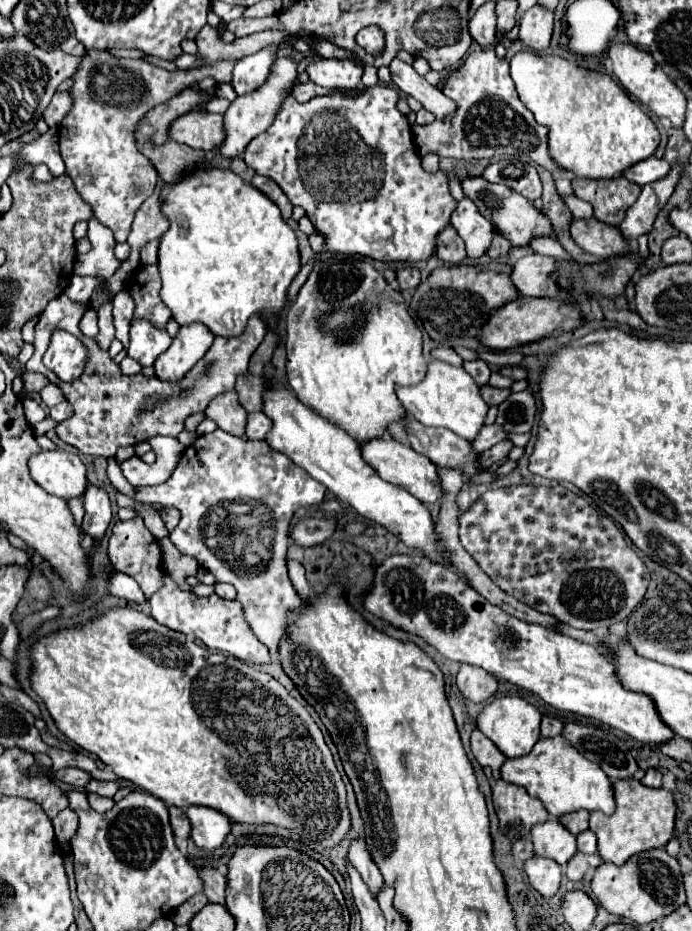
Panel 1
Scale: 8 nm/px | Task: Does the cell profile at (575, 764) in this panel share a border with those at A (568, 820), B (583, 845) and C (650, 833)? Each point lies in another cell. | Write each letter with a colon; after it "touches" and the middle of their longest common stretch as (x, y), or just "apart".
A: touches (574, 811)
B: apart
C: touches (613, 800)

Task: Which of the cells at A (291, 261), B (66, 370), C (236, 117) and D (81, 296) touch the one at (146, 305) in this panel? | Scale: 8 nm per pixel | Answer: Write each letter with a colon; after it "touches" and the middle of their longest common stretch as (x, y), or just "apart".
A: touches (160, 290)
B: apart
C: apart
D: apart

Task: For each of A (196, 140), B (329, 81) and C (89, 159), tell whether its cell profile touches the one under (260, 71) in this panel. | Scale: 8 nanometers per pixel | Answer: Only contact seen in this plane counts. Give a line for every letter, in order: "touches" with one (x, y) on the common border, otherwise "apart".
A: apart
B: apart
C: touches (231, 71)

